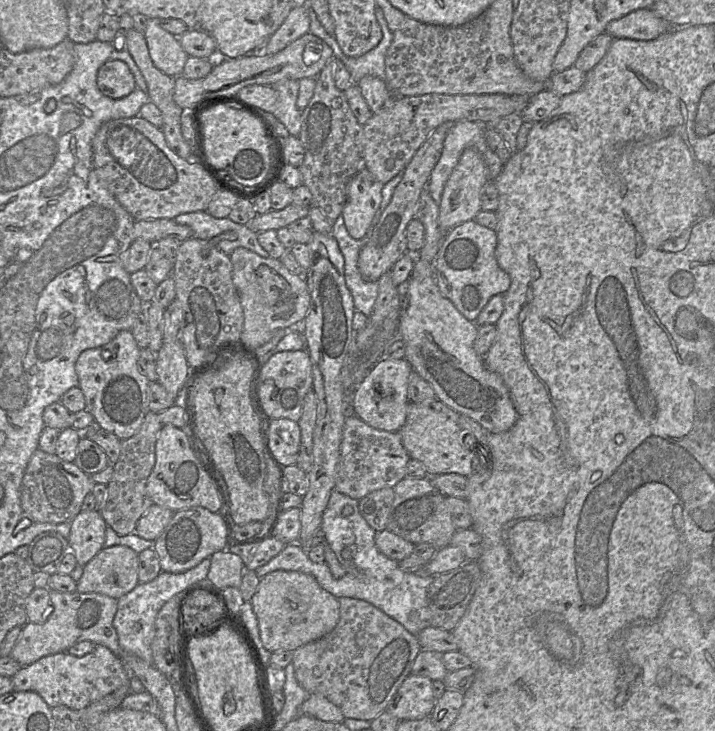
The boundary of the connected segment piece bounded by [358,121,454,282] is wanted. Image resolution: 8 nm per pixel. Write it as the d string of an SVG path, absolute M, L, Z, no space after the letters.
M449 121L438 126L420 146L405 168L403 178L396 187L390 203L383 211L369 241L359 252L358 269L365 281L378 281L385 272L391 270L403 254L410 252L407 249L407 225L415 218L416 204L420 194L427 187L431 172L441 156L446 135L453 125L454 122Z

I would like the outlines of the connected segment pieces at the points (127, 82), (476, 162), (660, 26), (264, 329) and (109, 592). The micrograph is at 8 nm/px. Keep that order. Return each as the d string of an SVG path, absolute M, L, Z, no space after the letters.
M121 60L105 62L98 71L97 84L100 91L111 99L123 99L137 88L133 73Z
M473 148L465 149L445 184L439 203L439 226L444 233L466 221L474 220L481 211L481 193L487 182L488 170L483 157Z
M650 8L634 10L611 21L605 32L614 38L653 40L671 29L663 18Z
M243 247L230 255L232 281L240 298L244 312L244 324L240 340L257 349L268 342L282 328L303 320L310 307L310 293L305 278L291 273L276 258L261 257Z
M113 545L103 547L83 566L76 592L99 593L118 600L138 583L138 553L127 546Z

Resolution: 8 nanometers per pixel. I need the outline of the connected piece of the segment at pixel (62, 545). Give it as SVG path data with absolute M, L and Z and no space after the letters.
M56 531L37 535L28 545L26 561L33 572L57 573L59 564L69 551L66 538Z

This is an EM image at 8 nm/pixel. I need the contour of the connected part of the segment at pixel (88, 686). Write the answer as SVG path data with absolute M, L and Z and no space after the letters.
M95 645L94 649L81 657L60 652L40 658L21 667L12 676L13 691L36 692L50 707L66 706L80 710L129 684L128 671L121 660L107 647Z

